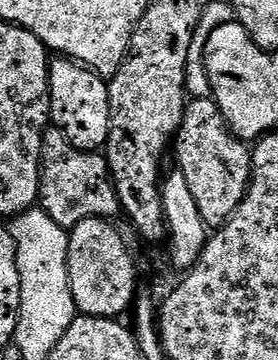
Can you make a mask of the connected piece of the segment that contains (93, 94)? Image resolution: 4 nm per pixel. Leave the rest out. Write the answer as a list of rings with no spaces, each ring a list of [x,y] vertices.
[[[57,57],[49,64],[51,119],[81,151],[100,152],[109,142],[109,84],[97,72],[73,59]]]

